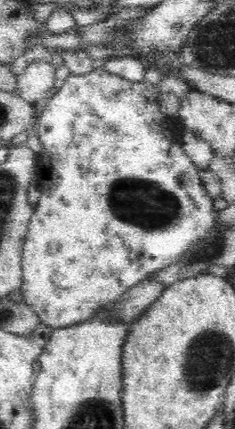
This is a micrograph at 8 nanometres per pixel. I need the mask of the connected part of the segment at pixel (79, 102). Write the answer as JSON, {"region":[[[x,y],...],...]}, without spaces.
{"region":[[[98,67],[86,75],[70,75],[64,85],[53,91],[47,98],[36,125],[42,149],[37,159],[37,186],[41,192],[39,202],[32,214],[22,251],[23,285],[21,288],[23,302],[37,313],[44,325],[52,328],[66,328],[89,320],[96,311],[116,304],[132,288],[145,281],[151,274],[177,263],[182,254],[195,246],[214,225],[217,210],[213,208],[214,199],[207,194],[198,167],[192,158],[186,155],[180,139],[174,131],[166,127],[168,121],[162,114],[158,103],[158,90],[144,81],[130,81]]]}

